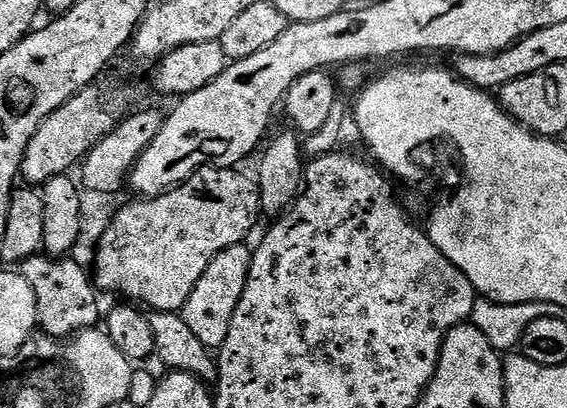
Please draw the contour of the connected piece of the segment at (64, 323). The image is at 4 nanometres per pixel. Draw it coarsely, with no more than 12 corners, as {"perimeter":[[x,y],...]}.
{"perimeter":[[44,253],[19,270],[35,289],[37,325],[72,339],[102,322],[94,280]]}

